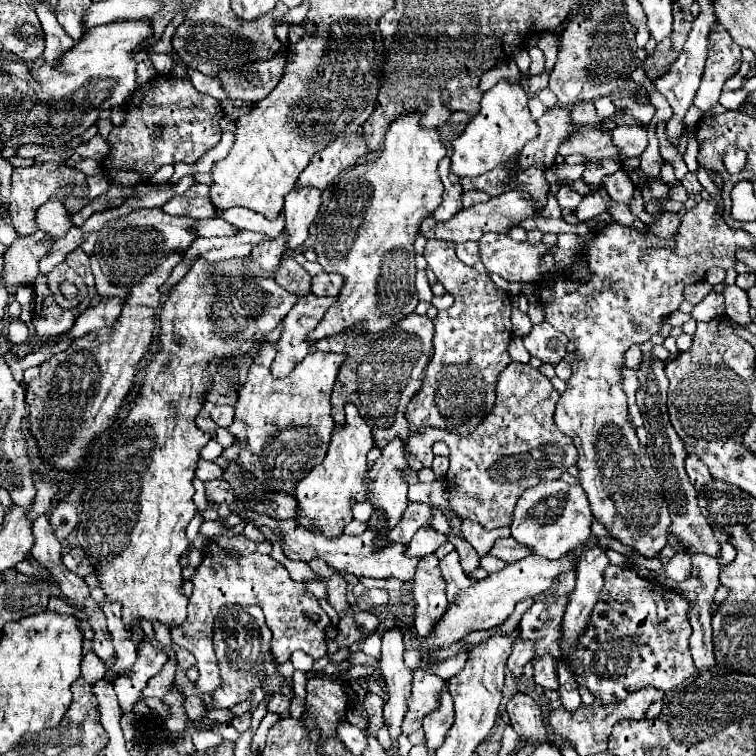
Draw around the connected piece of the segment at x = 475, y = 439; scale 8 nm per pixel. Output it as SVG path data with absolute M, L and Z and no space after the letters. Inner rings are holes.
M510 362L502 372L500 372L500 376L498 376L498 384L496 384L496 404L492 406L492 410L486 414L486 418L482 420L482 424L472 432L472 434L468 434L468 436L458 436L458 434L452 434L452 432L447 430L441 430L436 428L426 428L426 430L422 430L422 432L416 432L416 430L410 430L410 436L408 436L408 452L412 454L412 456L416 456L424 466L432 466L432 460L434 460L434 454L432 454L432 444L436 441L442 441L446 443L450 450L449 454L449 468L446 473L446 481L452 482L450 486L448 486L448 506L450 506L450 510L452 512L456 512L462 520L472 520L472 522L480 522L486 530L494 530L494 528L502 528L502 526L510 526L512 524L512 512L514 512L514 506L516 506L516 502L518 502L518 498L530 488L530 486L536 486L538 482L544 482L544 480L558 480L570 466L574 466L576 462L578 462L578 450L576 450L576 446L574 446L574 442L554 424L554 410L556 410L556 404L558 404L558 400L560 400L560 394L554 390L554 386L552 386L552 382L544 376L544 374L540 374L540 370L534 370L530 364L518 364L518 362ZM484 488L504 488L504 502L502 502L502 506L500 506L500 502L494 498L494 500L486 500L486 496L496 496L496 492L494 494L490 494L490 490L488 490L488 494L486 494L486 490ZM472 500L478 500L478 506L476 506L476 512L474 512L474 504L472 504Z

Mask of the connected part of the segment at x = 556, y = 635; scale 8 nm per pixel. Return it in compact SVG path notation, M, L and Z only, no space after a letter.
M546 596L534 602L520 620L522 638L536 642L536 656L546 652L560 658L560 624L566 608L566 596Z

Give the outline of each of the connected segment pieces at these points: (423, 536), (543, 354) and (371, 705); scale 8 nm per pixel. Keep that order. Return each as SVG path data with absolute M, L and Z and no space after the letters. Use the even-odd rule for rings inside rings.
M422 526L412 538L412 542L408 546L408 554L410 556L428 556L428 554L434 554L446 542L448 542L446 534L440 534L438 530L434 530L430 526Z
M548 322L536 324L524 338L524 342L528 342L528 352L542 362L558 364L566 356L566 334L554 330L554 326L550 326Z
M368 694L364 698L362 706L368 712L368 732L376 734L382 728L382 706L384 706L384 700L380 696L376 696L376 694Z

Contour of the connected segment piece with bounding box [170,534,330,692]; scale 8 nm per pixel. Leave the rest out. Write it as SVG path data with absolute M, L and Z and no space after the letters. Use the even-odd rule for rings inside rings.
M220 534L208 540L204 546L204 558L194 574L194 592L188 598L188 618L178 626L172 626L172 644L186 648L196 658L196 668L200 678L196 686L200 692L212 692L222 686L222 676L218 668L218 658L214 652L214 620L218 616L220 606L228 602L236 602L240 606L256 604L262 608L266 616L266 624L272 630L272 658L276 664L284 664L290 660L294 650L304 650L314 660L326 654L324 644L324 628L330 618L318 604L318 598L308 592L304 582L296 582L290 578L290 572L270 556L272 542L254 542L244 534L228 536ZM308 614L316 614L318 620Z

